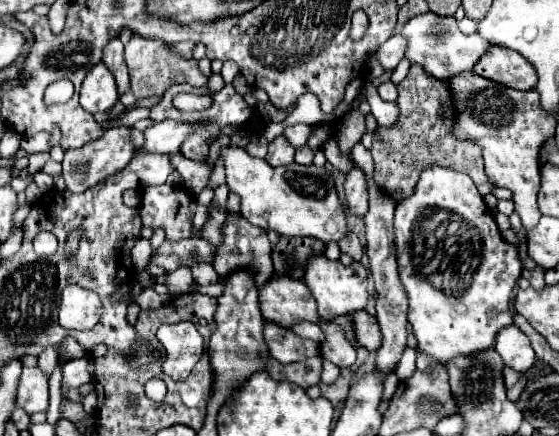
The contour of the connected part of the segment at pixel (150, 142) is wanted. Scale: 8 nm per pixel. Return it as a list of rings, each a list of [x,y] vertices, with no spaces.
[[[176,120],[156,122],[154,126],[144,130],[144,146],[140,150],[146,150],[150,154],[178,152],[186,136],[200,126],[202,124],[186,124],[186,122],[176,122]]]

